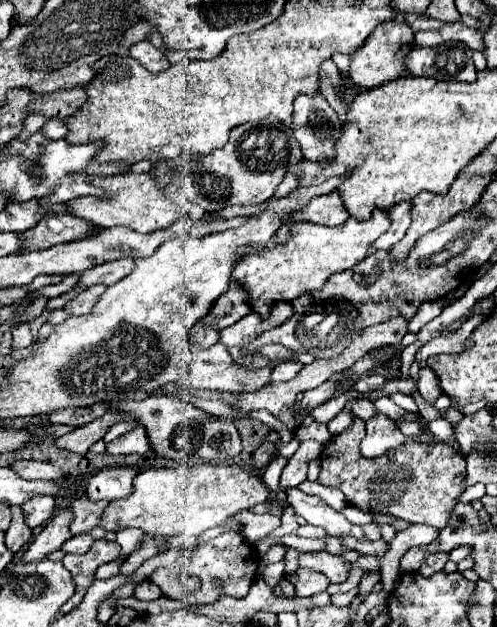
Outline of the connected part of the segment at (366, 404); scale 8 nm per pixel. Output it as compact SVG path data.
M356 399L356 401L352 403L352 413L354 413L356 417L360 417L362 421L368 421L368 419L376 413L376 407L374 407L368 399Z

